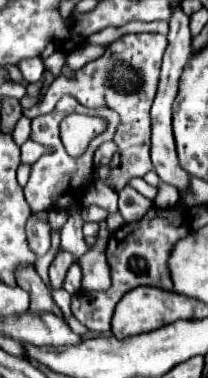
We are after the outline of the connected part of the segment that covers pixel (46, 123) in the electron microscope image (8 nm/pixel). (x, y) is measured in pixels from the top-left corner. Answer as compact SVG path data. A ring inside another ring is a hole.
M64 95L54 111L50 111L48 115L40 115L36 119L32 119L32 133L30 133L30 139L40 143L44 147L44 155L32 165L32 171L30 171L30 179L24 187L24 197L30 205L30 209L36 213L36 211L52 211L52 209L68 209L72 205L78 205L80 199L82 199L82 193L84 193L84 177L92 171L92 155L96 151L96 147L106 141L106 139L112 139L114 131L118 127L118 115L114 115L112 109L88 109L84 105L80 105L72 95ZM70 113L84 113L84 115L94 115L94 117L100 117L100 119L106 119L106 131L98 137L94 137L94 141L90 141L88 149L78 155L78 157L70 157L62 145L62 139L60 139L60 123L64 117L68 117Z

